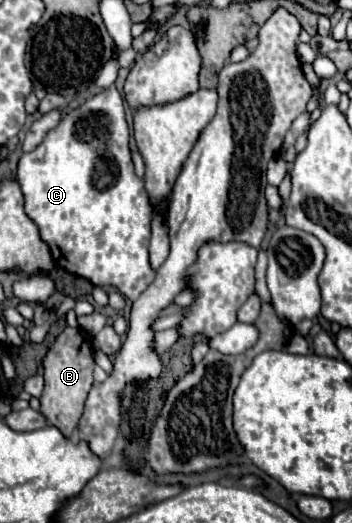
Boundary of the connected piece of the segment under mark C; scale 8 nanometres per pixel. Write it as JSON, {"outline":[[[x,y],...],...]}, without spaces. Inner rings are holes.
{"outline":[[[116,87],[94,95],[80,107],[62,115],[60,123],[48,131],[34,151],[22,153],[18,159],[16,181],[26,201],[26,215],[36,223],[40,239],[52,251],[54,263],[98,287],[114,287],[134,301],[150,285],[150,281],[154,281],[154,271],[148,263],[152,205],[142,179],[134,173],[126,125],[124,103]]]}

